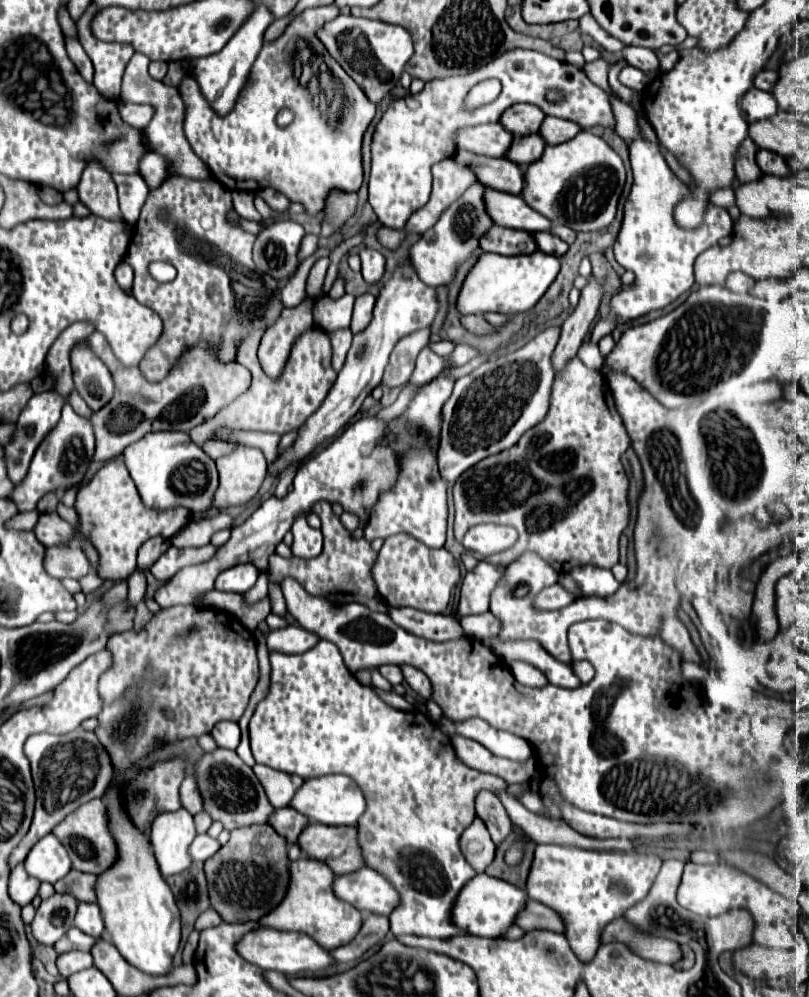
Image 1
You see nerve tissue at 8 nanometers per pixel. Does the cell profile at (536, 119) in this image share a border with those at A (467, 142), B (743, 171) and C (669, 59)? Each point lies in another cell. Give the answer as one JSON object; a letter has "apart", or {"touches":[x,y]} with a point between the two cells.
{"A":{"touches":[508,129]},"B":"apart","C":"apart"}

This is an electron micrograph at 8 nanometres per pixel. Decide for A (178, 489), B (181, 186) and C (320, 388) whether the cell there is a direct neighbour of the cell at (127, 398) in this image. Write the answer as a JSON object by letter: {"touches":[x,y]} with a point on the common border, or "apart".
{"A":{"touches":[154,432]},"B":{"touches":[169,372]},"C":{"touches":[233,400]}}

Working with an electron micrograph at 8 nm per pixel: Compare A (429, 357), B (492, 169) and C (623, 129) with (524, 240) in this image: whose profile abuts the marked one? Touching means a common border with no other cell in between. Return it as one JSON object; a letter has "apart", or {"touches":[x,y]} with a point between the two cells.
{"A":"apart","B":"apart","C":"apart"}

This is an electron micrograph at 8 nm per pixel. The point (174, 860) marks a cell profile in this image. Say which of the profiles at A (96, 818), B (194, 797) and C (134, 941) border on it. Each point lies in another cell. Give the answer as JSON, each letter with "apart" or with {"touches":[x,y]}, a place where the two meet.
{"A":"apart","B":{"touches":[187,810]},"C":{"touches":[155,860]}}

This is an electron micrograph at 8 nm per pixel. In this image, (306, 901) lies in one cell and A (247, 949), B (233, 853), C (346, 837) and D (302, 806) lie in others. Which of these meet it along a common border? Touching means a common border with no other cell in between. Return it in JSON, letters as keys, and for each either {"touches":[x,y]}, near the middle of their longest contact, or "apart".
{"A":{"touches":[298,931]},"B":{"touches":[285,894]},"C":{"touches":[322,860]},"D":"apart"}

